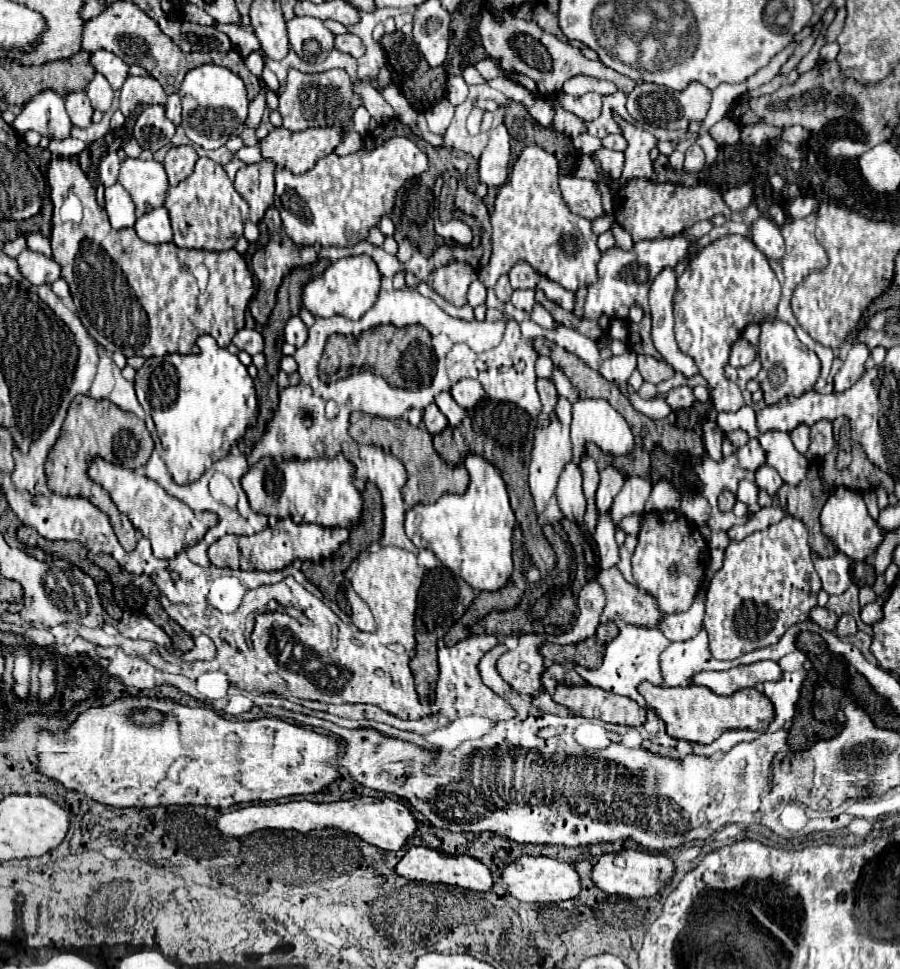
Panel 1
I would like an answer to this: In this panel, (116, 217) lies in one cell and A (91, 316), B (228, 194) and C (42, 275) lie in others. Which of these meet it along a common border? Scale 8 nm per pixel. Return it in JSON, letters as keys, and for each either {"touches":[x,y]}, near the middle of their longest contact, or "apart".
{"A":{"touches":[112,225]},"B":"apart","C":"apart"}

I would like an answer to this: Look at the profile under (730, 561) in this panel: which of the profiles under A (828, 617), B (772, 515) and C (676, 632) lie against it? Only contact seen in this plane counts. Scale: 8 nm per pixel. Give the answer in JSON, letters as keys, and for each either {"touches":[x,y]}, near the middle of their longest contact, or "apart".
{"A":{"touches":[810,610]},"B":{"touches":[768,526]},"C":{"touches":[703,615]}}

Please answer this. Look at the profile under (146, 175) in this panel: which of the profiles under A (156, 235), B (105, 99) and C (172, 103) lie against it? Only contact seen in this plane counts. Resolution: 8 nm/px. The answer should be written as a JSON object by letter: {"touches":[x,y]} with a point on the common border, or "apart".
{"A":{"touches":[150,210]},"B":"apart","C":"apart"}

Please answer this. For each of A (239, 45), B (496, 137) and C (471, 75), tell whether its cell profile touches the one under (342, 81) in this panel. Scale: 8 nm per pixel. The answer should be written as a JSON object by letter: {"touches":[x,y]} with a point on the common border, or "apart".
{"A":"apart","B":"apart","C":"apart"}

